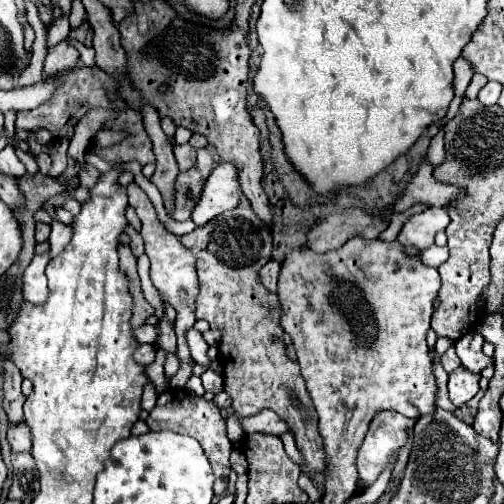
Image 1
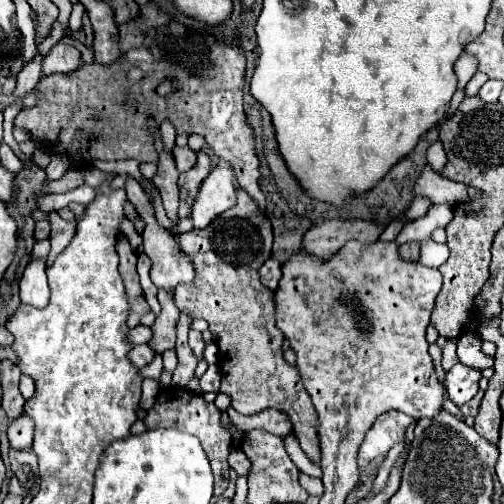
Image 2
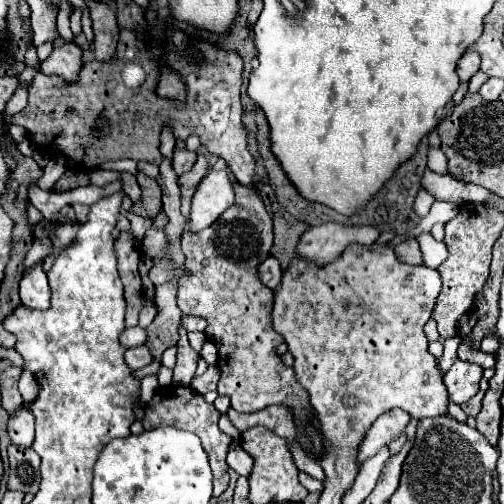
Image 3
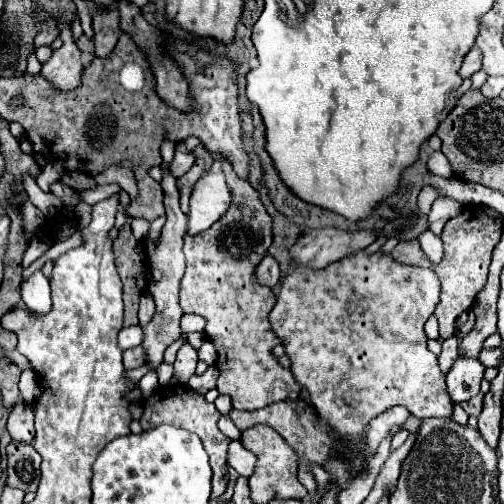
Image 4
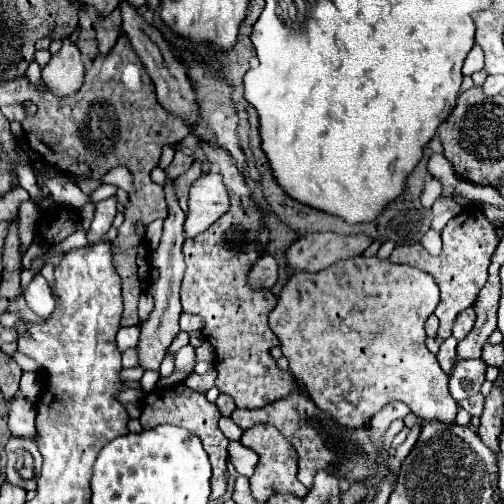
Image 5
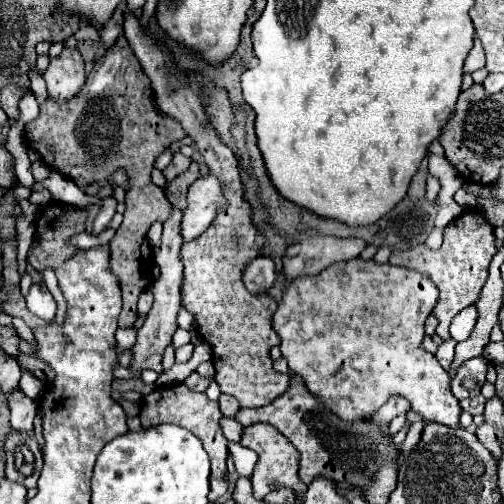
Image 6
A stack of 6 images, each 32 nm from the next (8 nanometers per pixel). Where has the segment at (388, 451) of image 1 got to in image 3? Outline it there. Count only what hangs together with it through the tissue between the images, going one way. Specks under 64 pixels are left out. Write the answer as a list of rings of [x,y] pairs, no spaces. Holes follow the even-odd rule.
[[[398,408],[378,416],[378,420],[366,432],[364,444],[360,446],[358,464],[364,464],[368,458],[376,456],[384,446],[390,446],[398,436],[402,436],[408,422],[410,422],[410,416]]]

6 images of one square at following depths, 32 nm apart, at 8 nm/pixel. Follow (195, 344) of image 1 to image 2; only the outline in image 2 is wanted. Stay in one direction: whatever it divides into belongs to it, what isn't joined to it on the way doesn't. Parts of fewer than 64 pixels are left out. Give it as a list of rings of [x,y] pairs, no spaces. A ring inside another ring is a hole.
[[[190,330],[190,332],[188,332],[188,344],[190,344],[194,356],[196,356],[198,360],[204,360],[204,348],[206,348],[206,342],[204,342],[202,334],[196,332],[196,330]]]

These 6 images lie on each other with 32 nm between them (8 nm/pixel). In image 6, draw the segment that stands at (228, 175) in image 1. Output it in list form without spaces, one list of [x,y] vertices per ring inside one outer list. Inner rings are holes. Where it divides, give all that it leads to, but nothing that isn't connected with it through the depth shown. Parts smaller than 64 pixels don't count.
[[[212,174],[198,178],[188,188],[188,206],[182,218],[182,236],[184,240],[194,240],[216,218],[216,212],[226,208],[226,196],[222,192],[220,180]]]

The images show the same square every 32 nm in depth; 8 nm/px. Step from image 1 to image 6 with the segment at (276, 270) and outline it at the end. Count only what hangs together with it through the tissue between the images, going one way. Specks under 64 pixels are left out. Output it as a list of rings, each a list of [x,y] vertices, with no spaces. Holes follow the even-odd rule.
[[[270,256],[254,258],[244,270],[244,284],[250,292],[266,292],[276,280],[276,264]]]

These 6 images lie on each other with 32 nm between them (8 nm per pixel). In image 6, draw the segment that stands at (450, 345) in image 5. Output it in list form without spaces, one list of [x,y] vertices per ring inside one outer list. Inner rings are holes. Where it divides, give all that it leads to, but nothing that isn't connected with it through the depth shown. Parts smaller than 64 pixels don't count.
[[[450,338],[450,340],[442,342],[442,344],[438,346],[438,352],[436,352],[436,358],[438,358],[440,366],[442,366],[446,372],[450,370],[450,364],[452,364],[452,360],[454,360],[454,346],[456,346],[456,340]]]

